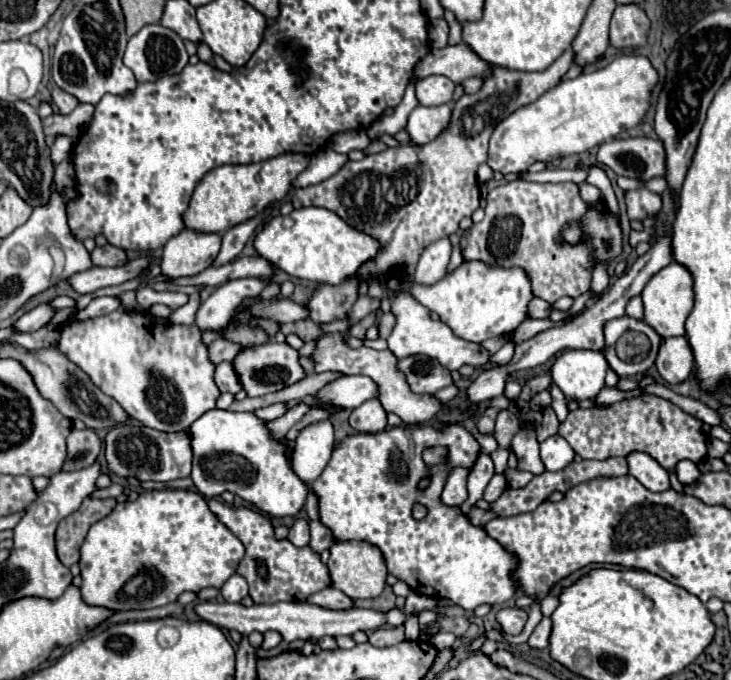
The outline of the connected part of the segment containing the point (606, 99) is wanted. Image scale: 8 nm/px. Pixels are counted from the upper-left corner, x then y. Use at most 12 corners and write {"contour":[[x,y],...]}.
{"contour":[[618,56],[504,118],[488,166],[522,172],[640,124],[658,72]]}

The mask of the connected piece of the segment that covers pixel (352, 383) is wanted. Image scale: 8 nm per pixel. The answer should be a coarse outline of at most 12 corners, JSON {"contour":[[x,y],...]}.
{"contour":[[340,376],[314,394],[320,404],[354,410],[376,398],[368,376]]}

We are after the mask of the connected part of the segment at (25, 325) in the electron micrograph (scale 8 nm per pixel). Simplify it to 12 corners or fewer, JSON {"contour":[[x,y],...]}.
{"contour":[[48,304],[34,310],[12,324],[18,334],[40,330],[52,316]]}

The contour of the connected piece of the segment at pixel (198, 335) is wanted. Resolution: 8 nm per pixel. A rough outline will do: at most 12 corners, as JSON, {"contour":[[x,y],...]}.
{"contour":[[116,310],[56,348],[134,420],[216,408],[202,330]]}

